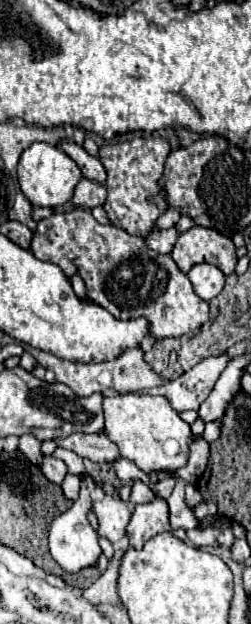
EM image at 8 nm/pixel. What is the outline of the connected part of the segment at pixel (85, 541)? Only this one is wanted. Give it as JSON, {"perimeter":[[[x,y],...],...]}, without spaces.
{"perimeter":[[[82,479],[82,489],[80,489],[80,497],[78,501],[74,501],[74,505],[62,513],[60,517],[54,519],[50,533],[48,533],[48,541],[50,541],[50,553],[54,557],[54,561],[68,573],[78,573],[84,567],[96,565],[102,549],[98,545],[98,533],[96,529],[90,525],[88,521],[88,511],[92,509],[92,491],[94,491],[94,481],[92,479]]]}

